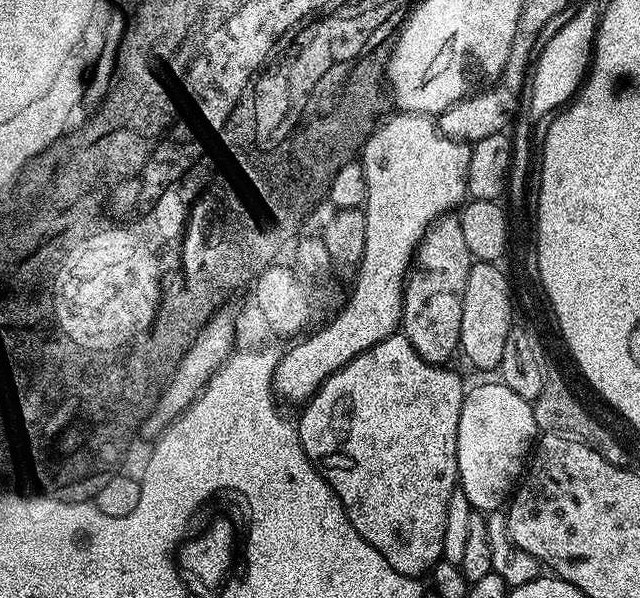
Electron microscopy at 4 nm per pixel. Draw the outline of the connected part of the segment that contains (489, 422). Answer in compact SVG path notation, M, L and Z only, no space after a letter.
M494 381L483 382L480 386L475 386L472 390L470 387L466 391L457 428L457 468L459 469L457 486L465 492L465 500L469 500L472 511L475 512L498 510L512 497L537 438L532 403L517 396L517 392L504 386L502 381Z

